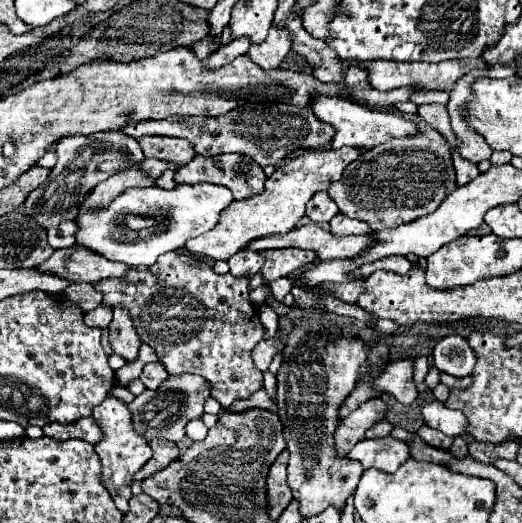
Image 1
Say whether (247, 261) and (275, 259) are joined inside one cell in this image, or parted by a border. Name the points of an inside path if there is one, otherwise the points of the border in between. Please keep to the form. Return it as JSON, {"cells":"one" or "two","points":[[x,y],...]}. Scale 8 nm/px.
{"cells":"two","points":[[260,272],[264,264],[264,256],[262,252]]}

